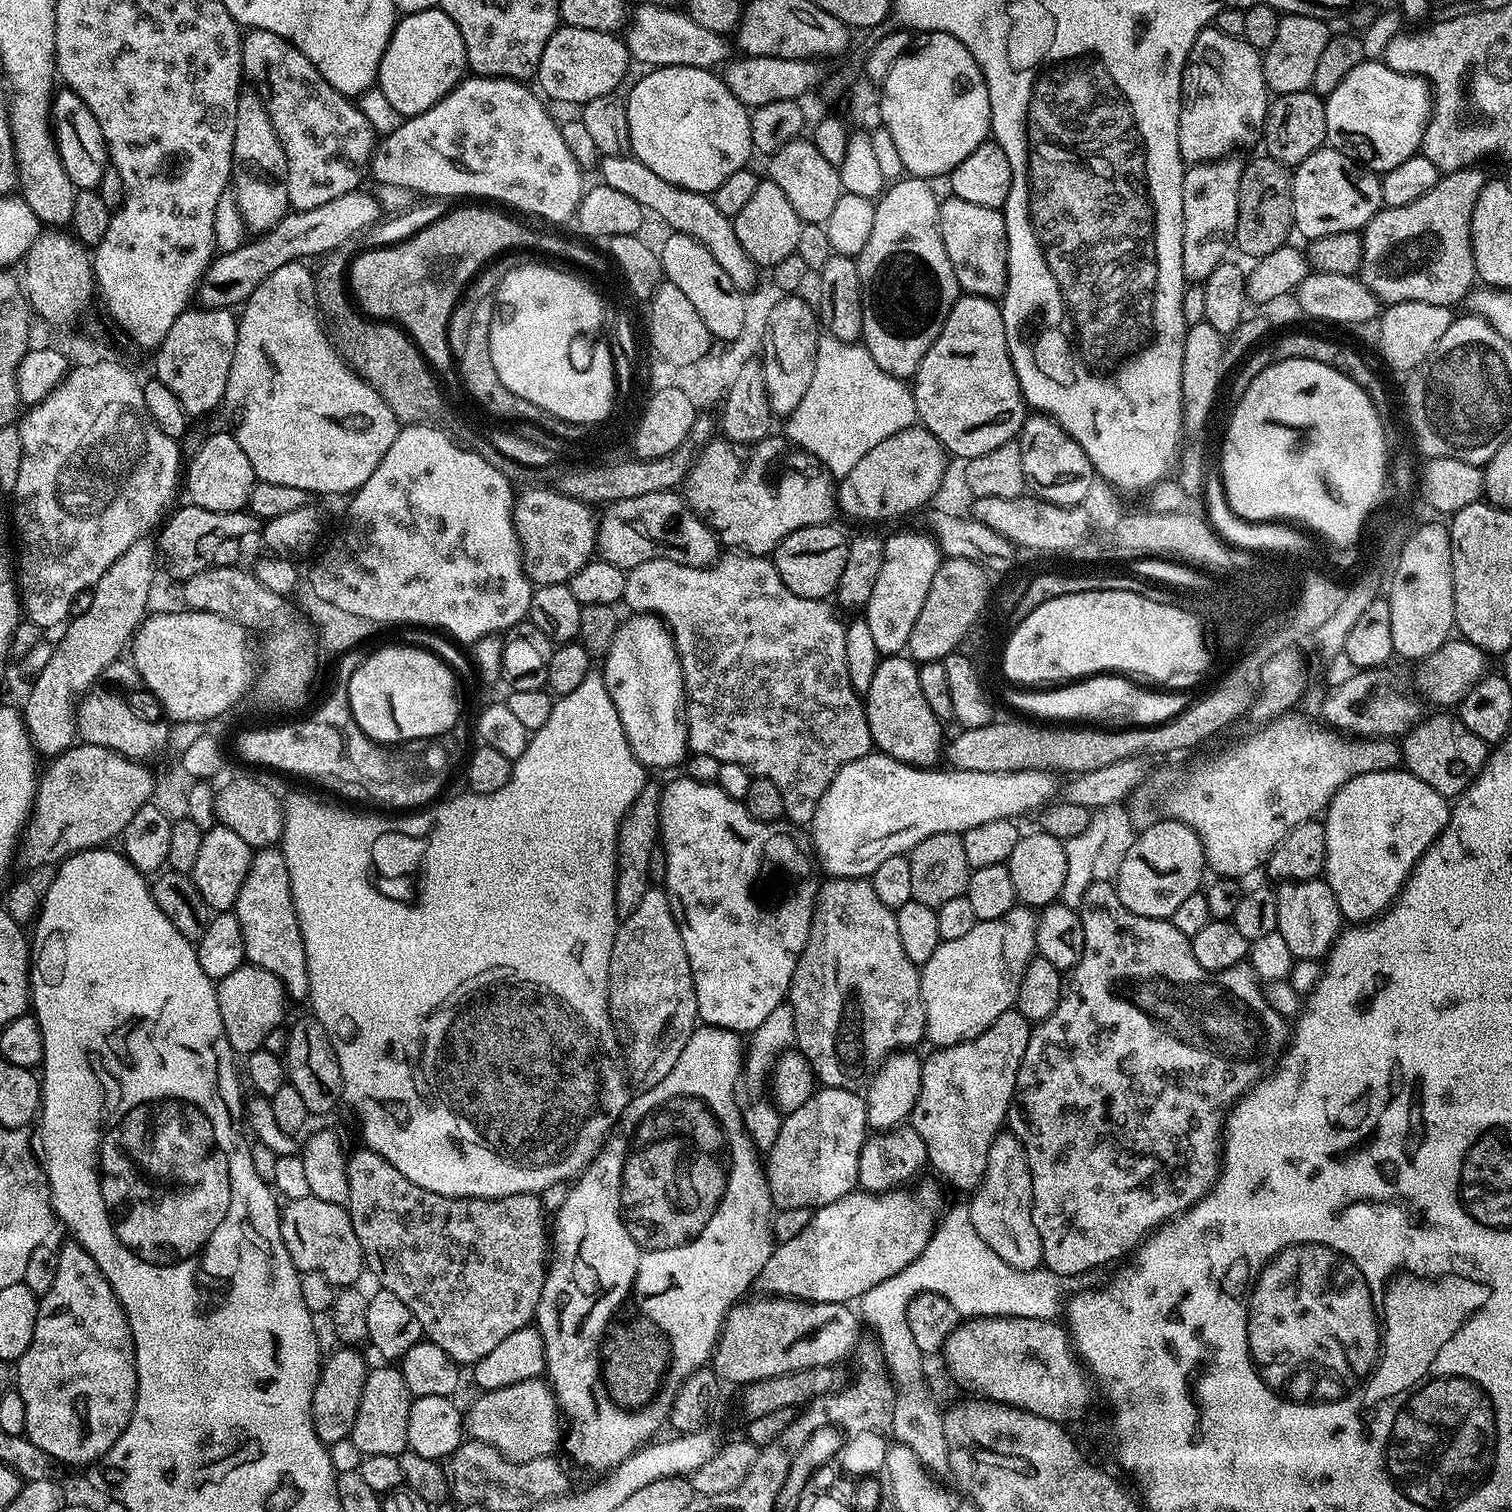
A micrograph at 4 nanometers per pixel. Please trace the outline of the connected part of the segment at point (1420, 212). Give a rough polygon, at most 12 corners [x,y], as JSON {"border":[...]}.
{"border":[[1479,167],[1362,229],[1385,305],[1456,306],[1477,279]]}

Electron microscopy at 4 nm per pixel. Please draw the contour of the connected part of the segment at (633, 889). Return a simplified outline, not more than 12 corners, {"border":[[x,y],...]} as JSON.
{"border":[[658,783],[630,806],[616,835],[616,914],[650,887],[660,830]]}

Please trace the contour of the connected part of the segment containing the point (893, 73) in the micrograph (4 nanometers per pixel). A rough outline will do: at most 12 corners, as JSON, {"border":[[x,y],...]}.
{"border":[[923,33],[878,97],[912,178],[947,177],[992,131],[978,62]]}

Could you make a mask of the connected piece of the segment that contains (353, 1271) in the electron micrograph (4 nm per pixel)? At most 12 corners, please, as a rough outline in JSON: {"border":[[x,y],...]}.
{"border":[[287,1201],[280,1233],[301,1274],[357,1283],[364,1251],[345,1205]]}

